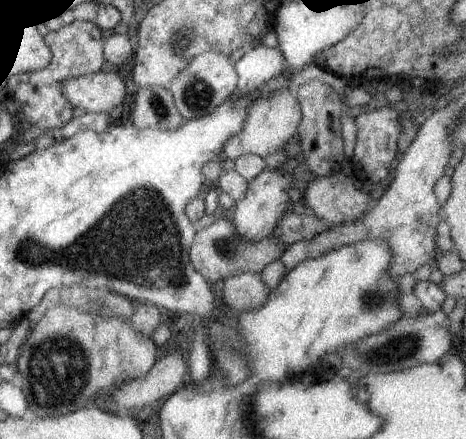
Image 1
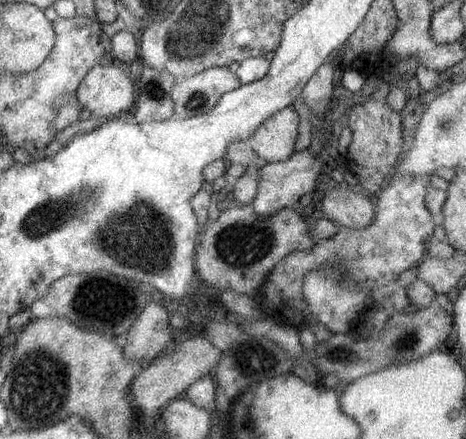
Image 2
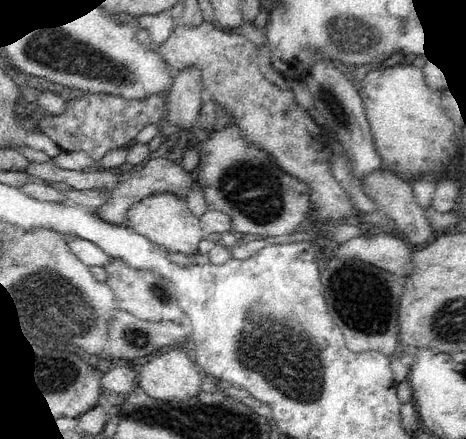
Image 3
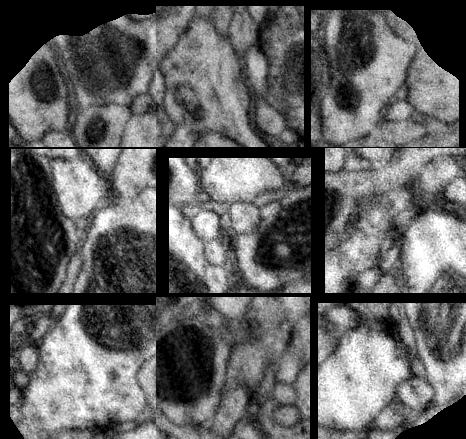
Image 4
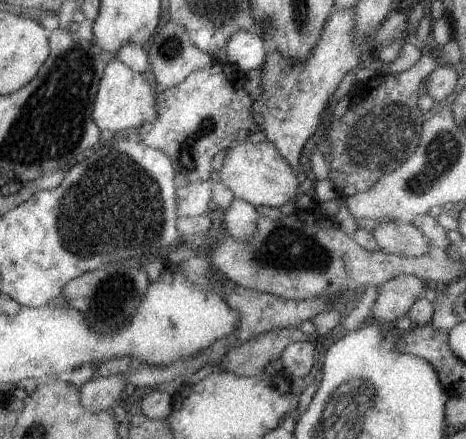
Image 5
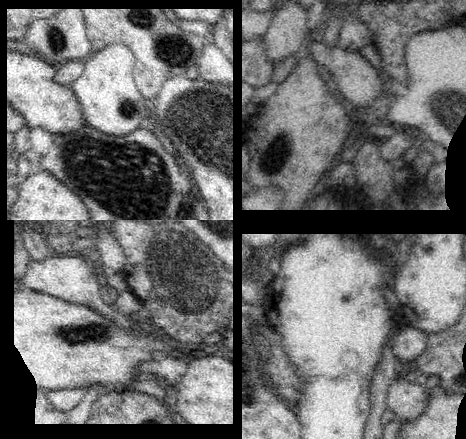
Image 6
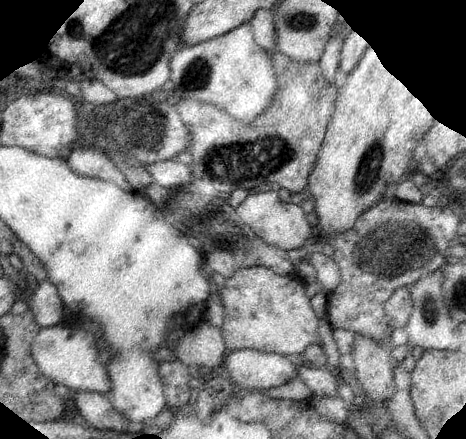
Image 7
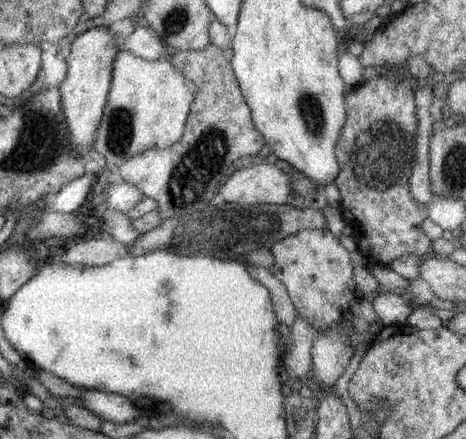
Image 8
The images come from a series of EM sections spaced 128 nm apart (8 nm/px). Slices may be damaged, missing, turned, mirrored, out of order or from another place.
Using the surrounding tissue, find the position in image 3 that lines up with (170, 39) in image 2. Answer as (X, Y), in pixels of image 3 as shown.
(86, 336)

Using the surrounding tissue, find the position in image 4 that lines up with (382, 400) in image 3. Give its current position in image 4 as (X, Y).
(93, 421)

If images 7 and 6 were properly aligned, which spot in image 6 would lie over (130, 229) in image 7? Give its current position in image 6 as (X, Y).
(305, 319)

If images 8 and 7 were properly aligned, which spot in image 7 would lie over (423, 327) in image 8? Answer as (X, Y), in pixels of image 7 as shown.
(327, 410)

